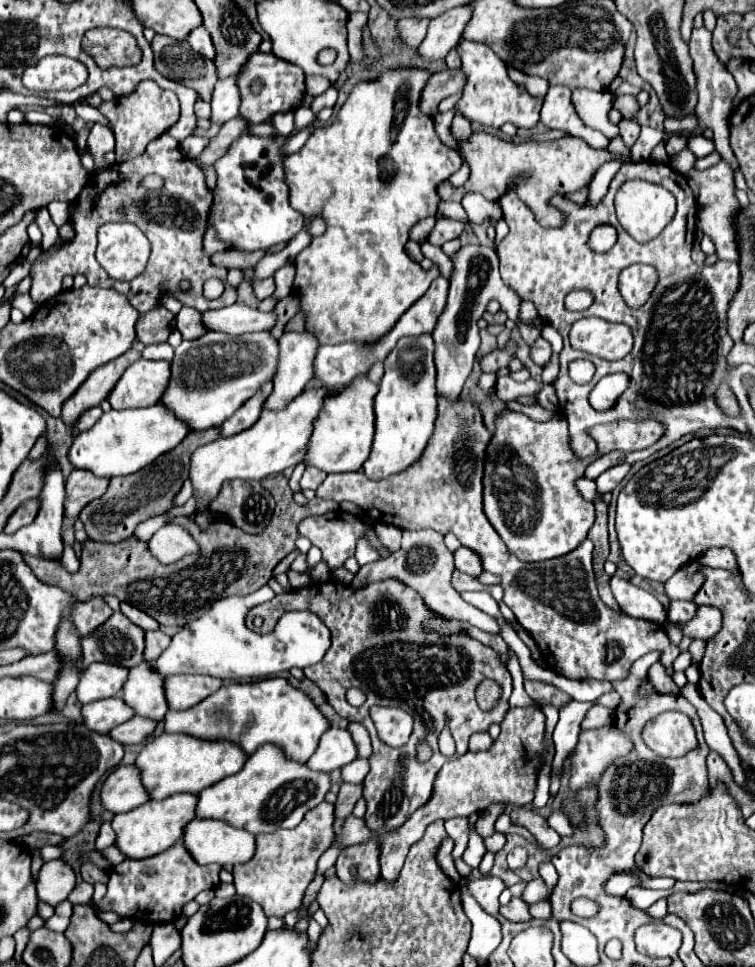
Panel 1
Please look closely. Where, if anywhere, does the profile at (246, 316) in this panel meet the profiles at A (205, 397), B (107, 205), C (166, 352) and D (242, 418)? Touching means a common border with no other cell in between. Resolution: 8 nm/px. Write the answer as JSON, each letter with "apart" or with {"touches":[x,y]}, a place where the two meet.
{"A":{"touches":[238,334]},"B":{"touches":[219,307]},"C":"apart","D":"apart"}

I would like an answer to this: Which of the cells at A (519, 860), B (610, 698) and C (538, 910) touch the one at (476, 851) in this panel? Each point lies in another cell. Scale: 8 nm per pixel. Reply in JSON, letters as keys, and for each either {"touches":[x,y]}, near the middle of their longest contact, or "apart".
{"A":"apart","B":"apart","C":"apart"}

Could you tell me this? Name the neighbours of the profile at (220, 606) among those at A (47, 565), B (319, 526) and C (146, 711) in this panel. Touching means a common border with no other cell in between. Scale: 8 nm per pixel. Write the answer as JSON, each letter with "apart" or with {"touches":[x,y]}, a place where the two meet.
{"A":{"touches":[221,598]},"B":"apart","C":{"touches":[154,670]}}

